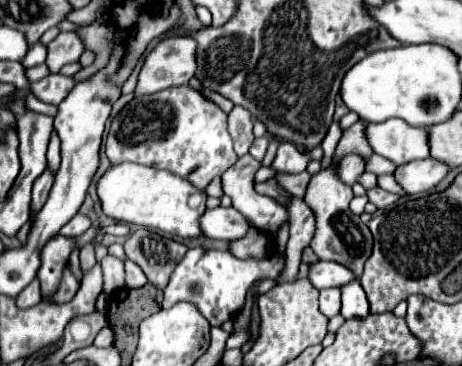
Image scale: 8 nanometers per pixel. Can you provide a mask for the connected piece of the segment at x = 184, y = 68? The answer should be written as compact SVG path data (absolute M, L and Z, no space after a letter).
M169 36L145 58L135 88L137 96L155 94L171 86L187 84L197 70L197 44L189 36Z

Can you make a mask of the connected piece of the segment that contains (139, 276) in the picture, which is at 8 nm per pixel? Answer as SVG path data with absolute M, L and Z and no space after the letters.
M125 260L125 272L127 272L127 278L125 278L127 288L141 288L147 282L147 278L143 276L143 270L135 266L131 260Z

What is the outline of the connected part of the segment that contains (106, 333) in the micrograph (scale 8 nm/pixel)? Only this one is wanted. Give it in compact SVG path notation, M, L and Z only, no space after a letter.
M109 326L101 328L101 332L95 336L95 342L93 342L97 348L109 348L113 344L113 332Z

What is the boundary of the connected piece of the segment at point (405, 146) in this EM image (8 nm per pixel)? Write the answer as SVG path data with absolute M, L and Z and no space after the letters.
M399 118L369 124L367 138L375 154L389 158L397 166L429 156L427 128L411 126Z

